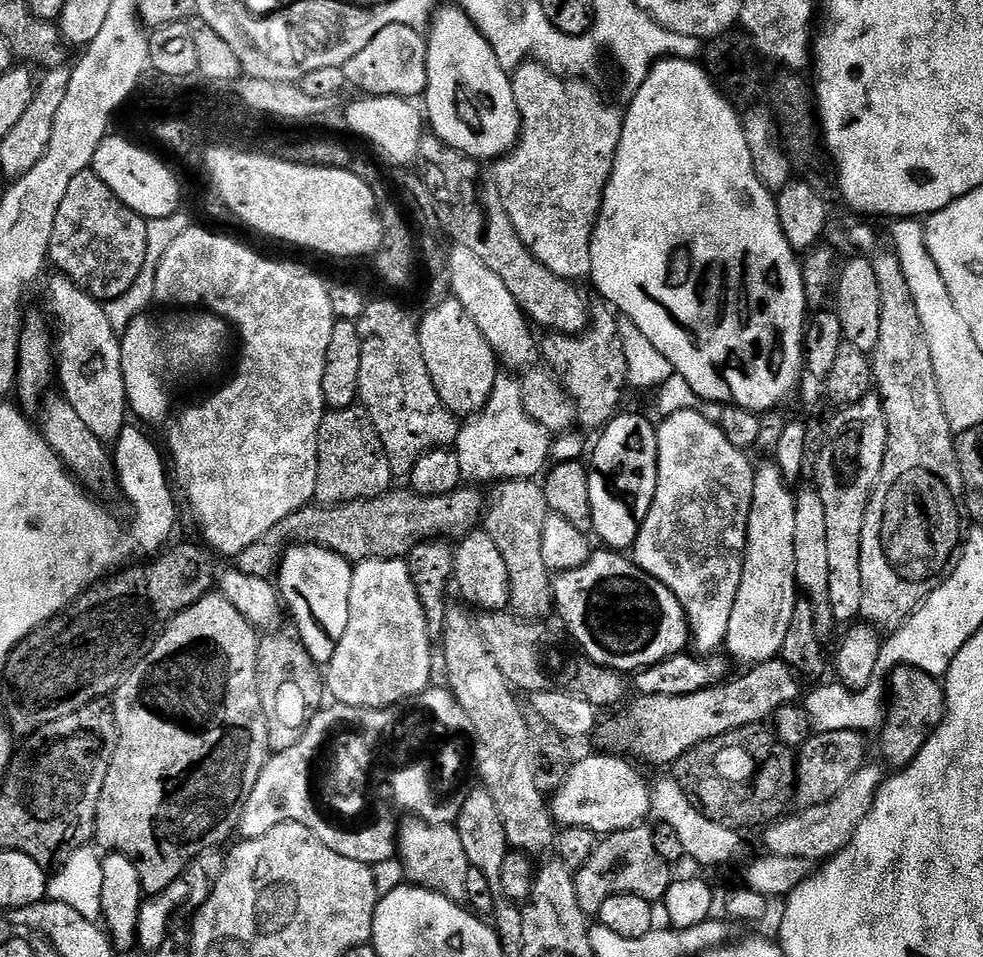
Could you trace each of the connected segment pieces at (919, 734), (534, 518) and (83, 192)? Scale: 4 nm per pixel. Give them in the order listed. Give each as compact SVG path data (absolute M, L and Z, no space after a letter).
M901 668L892 673L886 681L886 715L882 727L879 729L880 748L884 751L883 763L892 770L909 768L918 758L922 746L926 746L928 739L936 733L936 727L944 720L946 711L946 697L941 681L914 668Z
M535 479L502 480L491 492L486 500L482 528L494 538L506 562L506 571L510 574L511 611L522 620L540 622L543 616L554 612L554 580L542 558L542 530L546 530L550 515L546 494Z
M95 172L78 174L62 197L58 218L54 218L54 234L48 247L51 267L56 267L53 269L59 275L69 276L95 300L107 302L118 298L126 294L126 290L134 286L134 278L142 274L147 225L148 221L123 204Z

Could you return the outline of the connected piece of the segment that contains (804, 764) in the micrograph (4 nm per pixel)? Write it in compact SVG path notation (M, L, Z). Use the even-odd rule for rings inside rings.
M850 730L812 734L798 749L800 761L794 765L795 799L806 808L830 802L830 798L834 798L834 794L838 794L838 790L842 790L842 786L846 786L846 782L850 782L850 778L854 778L854 774L858 774L858 770L864 767L864 755L868 752L864 739L861 733Z

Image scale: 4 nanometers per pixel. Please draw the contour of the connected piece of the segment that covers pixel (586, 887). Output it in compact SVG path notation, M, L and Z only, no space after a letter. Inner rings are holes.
M648 826L627 828L621 832L607 833L597 843L592 859L575 869L576 889L582 910L589 914L599 913L602 902L614 894L638 894L653 902L663 901L667 888L674 881L670 864L658 854Z

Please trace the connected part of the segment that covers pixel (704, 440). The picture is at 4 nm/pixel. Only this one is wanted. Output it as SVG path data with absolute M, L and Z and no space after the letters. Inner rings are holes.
M694 409L670 414L659 421L658 490L636 539L634 559L646 574L658 578L682 602L688 619L690 644L701 657L719 653L724 648L726 630L730 630L730 614L738 586L742 582L744 551L748 537L750 506L754 498L754 464L739 452L722 434L719 423L708 421Z

